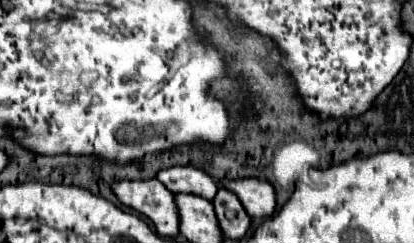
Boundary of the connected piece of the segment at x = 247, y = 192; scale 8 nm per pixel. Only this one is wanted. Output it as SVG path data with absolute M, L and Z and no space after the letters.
M241 178L241 180L217 180L219 186L235 192L245 212L251 218L267 218L275 210L275 190L267 180Z

